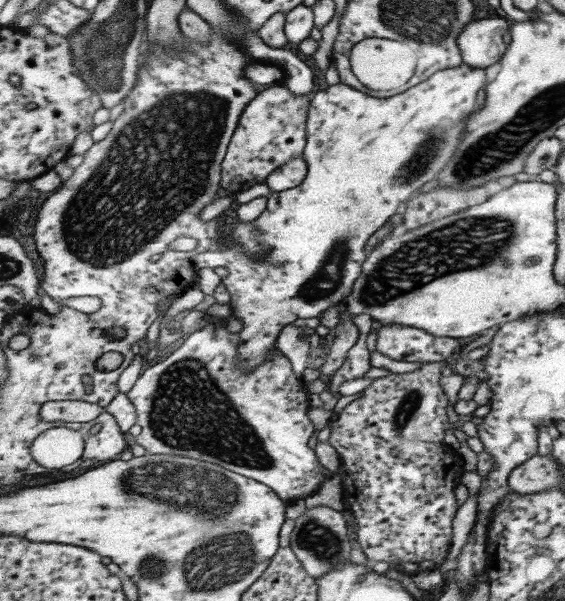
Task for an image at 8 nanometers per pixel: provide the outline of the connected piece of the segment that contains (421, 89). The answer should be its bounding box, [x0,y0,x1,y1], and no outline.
[194,64,488,370]

